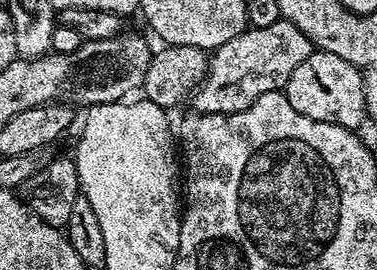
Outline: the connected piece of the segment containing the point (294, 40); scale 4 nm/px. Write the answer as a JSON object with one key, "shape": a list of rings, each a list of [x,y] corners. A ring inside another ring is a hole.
{"shape":[[[287,20],[271,23],[271,27],[259,27],[255,30],[261,41],[249,41],[248,32],[235,35],[235,39],[223,43],[212,50],[208,58],[208,69],[205,81],[192,94],[192,108],[199,113],[238,113],[247,111],[259,95],[267,95],[284,90],[285,84],[291,79],[291,71],[303,63],[315,52],[315,46],[295,23]]]}

